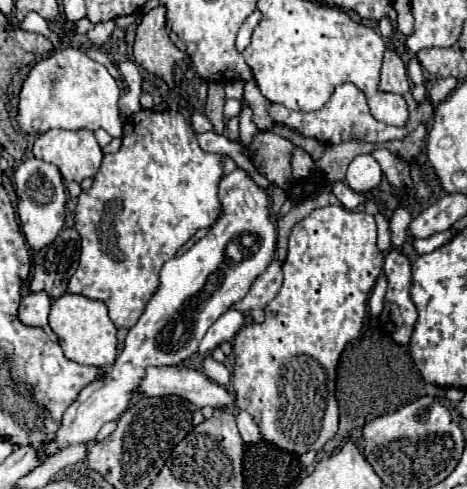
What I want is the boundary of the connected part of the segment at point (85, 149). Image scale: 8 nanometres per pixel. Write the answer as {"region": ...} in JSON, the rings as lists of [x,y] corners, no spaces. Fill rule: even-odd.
{"region":[[[47,130],[35,140],[33,156],[59,166],[65,180],[81,182],[97,174],[103,152],[91,130]]]}

